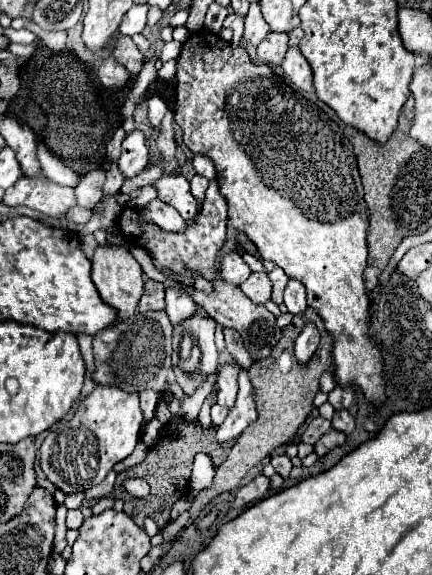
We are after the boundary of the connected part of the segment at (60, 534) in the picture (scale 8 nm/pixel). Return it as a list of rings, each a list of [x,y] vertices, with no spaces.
[[[58,505],[58,513],[56,513],[56,529],[54,529],[54,551],[56,553],[62,553],[64,547],[66,547],[66,507],[64,505]]]

